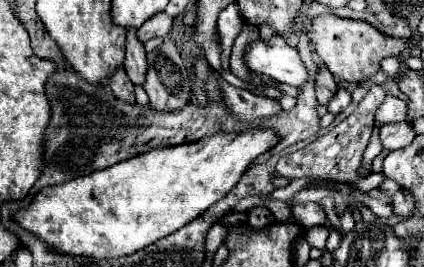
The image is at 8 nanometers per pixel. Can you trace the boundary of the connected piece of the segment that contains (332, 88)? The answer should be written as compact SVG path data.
M318 65L314 87L316 87L316 97L318 97L320 105L326 105L332 99L332 95L336 93L336 81L324 65Z

